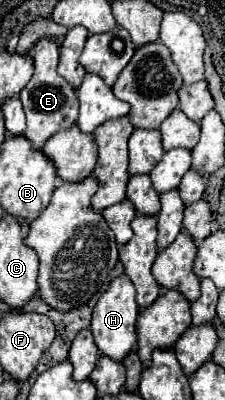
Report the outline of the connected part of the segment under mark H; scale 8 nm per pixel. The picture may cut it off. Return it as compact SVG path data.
M121 274L115 280L111 280L107 292L97 300L97 304L93 308L91 332L93 332L95 344L101 354L105 354L113 360L123 360L131 352L131 348L137 344L135 322L137 322L139 308L137 308L137 302L133 300L135 294L137 294L137 290L133 288L133 284L129 284L129 278Z

